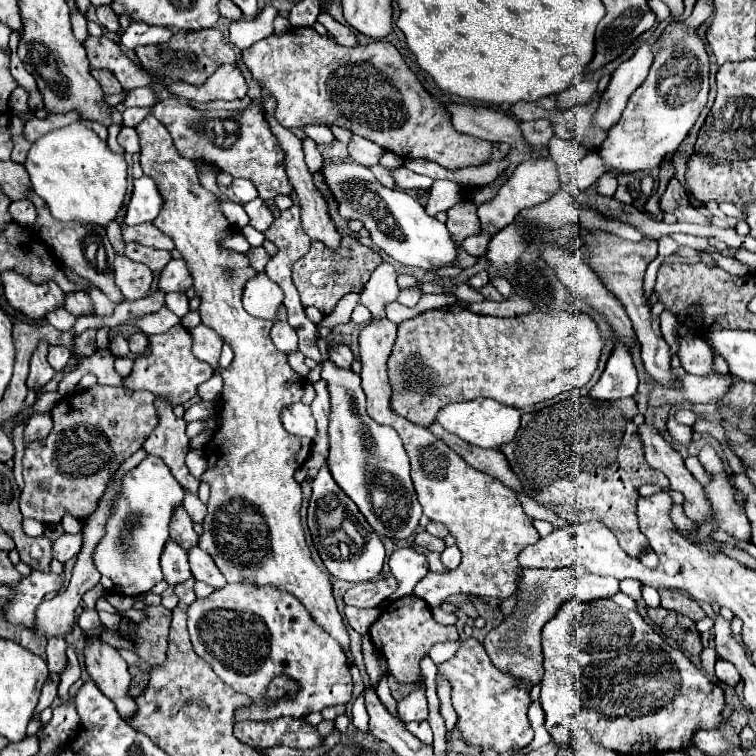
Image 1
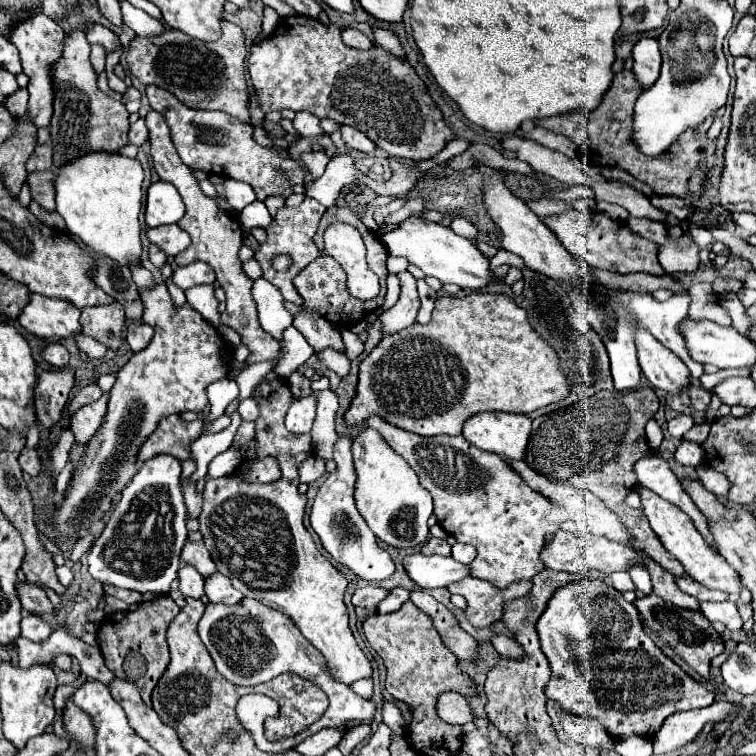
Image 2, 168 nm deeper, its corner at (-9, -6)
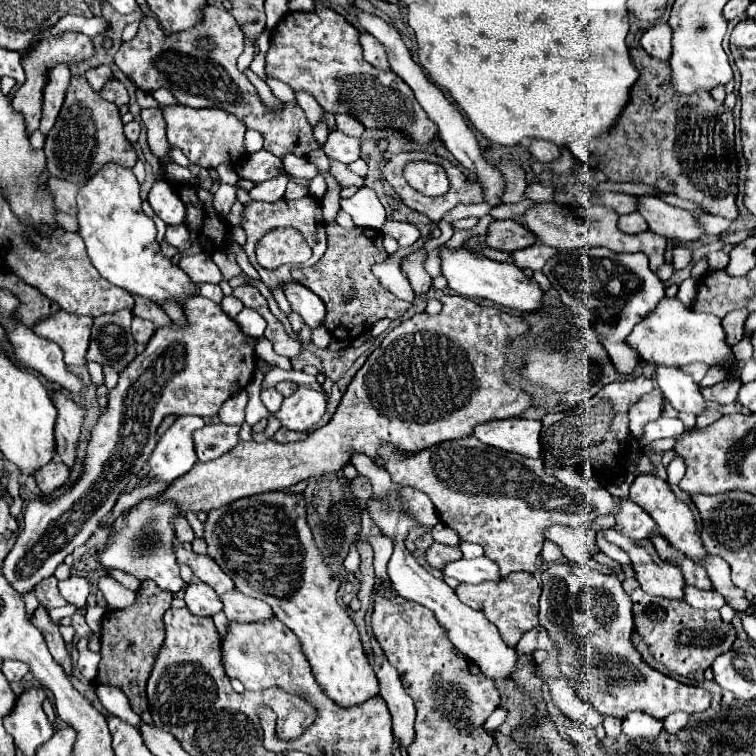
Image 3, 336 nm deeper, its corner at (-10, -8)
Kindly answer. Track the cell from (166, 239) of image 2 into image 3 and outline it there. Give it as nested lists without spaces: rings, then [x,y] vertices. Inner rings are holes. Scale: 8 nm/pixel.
[[[178,224],[178,226],[168,226],[166,228],[166,242],[170,242],[172,246],[176,246],[180,252],[186,252],[192,242],[190,242],[190,234],[188,234],[188,228],[184,224]]]

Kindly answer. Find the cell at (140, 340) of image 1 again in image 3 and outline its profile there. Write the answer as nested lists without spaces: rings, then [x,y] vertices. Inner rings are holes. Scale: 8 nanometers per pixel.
[[[138,316],[132,320],[132,336],[138,344],[148,342],[152,338],[154,330],[156,330],[156,326],[150,320],[144,320],[144,318],[138,318]]]

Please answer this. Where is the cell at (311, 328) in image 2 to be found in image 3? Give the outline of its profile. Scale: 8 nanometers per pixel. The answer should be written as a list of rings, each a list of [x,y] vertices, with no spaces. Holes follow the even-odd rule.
[[[292,280],[284,286],[284,294],[286,294],[292,310],[298,312],[312,330],[322,326],[320,322],[326,314],[326,308],[324,308],[324,302],[312,290],[308,290],[306,286]]]

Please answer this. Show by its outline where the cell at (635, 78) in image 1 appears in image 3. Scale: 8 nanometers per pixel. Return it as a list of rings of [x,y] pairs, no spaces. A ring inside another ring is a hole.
[[[658,20],[656,24],[652,24],[652,26],[644,32],[640,44],[642,44],[642,48],[644,48],[652,58],[668,60],[670,54],[672,54],[672,34],[670,34],[668,22]]]

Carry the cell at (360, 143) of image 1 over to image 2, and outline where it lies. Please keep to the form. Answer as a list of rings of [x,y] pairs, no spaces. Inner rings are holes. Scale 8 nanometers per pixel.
[[[343,126],[343,128],[341,128],[341,134],[343,134],[345,144],[347,144],[349,148],[359,150],[359,152],[371,154],[371,152],[375,152],[375,148],[377,148],[363,132],[357,132],[357,130],[351,128],[351,126]]]

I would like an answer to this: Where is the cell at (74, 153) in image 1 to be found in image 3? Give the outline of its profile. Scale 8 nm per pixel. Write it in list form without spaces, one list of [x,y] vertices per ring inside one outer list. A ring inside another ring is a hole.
[[[106,164],[102,172],[86,182],[78,192],[78,234],[82,236],[92,266],[114,286],[138,294],[162,306],[164,302],[176,302],[184,306],[186,300],[198,296],[198,286],[176,268],[170,258],[160,252],[156,242],[154,220],[142,210],[140,184],[132,170],[118,164]]]

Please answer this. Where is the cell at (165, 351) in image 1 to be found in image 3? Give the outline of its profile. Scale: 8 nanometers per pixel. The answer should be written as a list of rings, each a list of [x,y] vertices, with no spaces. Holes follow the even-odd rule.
[[[190,298],[184,304],[184,314],[188,318],[188,326],[164,326],[154,332],[150,338],[146,350],[130,362],[130,366],[120,374],[120,380],[116,388],[108,394],[108,408],[98,420],[88,452],[84,458],[84,472],[74,488],[66,490],[56,500],[40,500],[34,498],[26,506],[24,512],[24,530],[20,532],[14,548],[4,560],[2,574],[10,582],[10,586],[20,594],[28,594],[34,590],[34,586],[52,576],[54,568],[62,564],[62,560],[72,554],[74,548],[86,544],[86,540],[94,534],[98,524],[110,514],[114,508],[118,496],[124,492],[124,488],[134,480],[134,476],[142,470],[146,460],[150,458],[154,446],[156,446],[156,428],[168,414],[196,414],[202,418],[212,418],[218,414],[220,406],[236,392],[244,390],[248,382],[254,376],[256,370],[256,344],[258,338],[252,338],[244,334],[220,304],[208,300],[208,298]]]

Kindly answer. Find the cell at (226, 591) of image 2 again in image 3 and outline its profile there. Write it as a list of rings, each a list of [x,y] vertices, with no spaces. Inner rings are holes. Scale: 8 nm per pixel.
[[[228,592],[220,596],[220,600],[224,604],[224,614],[230,622],[256,622],[276,618],[266,602],[244,596],[240,592]]]

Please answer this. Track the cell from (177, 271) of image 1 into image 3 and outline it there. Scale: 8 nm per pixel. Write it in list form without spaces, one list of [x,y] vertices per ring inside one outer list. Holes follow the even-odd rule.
[[[204,252],[184,254],[184,256],[180,258],[180,268],[182,268],[196,284],[202,284],[202,282],[218,284],[218,282],[222,280],[220,268],[212,262],[212,256],[204,254]]]

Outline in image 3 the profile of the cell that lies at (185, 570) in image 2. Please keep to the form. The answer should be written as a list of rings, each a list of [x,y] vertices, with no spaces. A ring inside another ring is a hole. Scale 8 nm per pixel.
[[[192,582],[186,588],[186,596],[184,596],[188,608],[192,614],[196,616],[208,616],[212,618],[214,614],[222,612],[222,602],[220,596],[204,582]]]

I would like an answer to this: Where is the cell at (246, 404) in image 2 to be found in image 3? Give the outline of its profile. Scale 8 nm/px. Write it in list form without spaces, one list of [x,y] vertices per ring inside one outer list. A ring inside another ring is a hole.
[[[262,388],[260,392],[260,398],[264,402],[264,406],[270,410],[270,412],[276,412],[282,404],[282,394],[276,390],[276,388]]]

